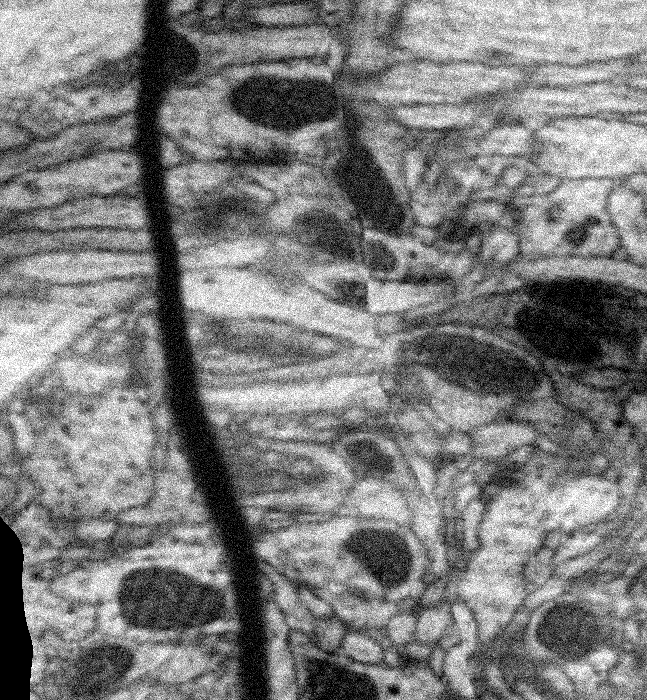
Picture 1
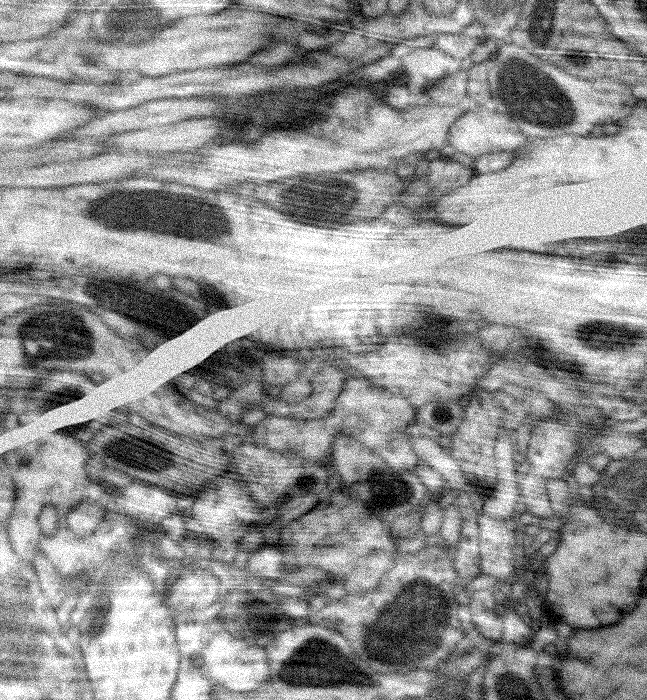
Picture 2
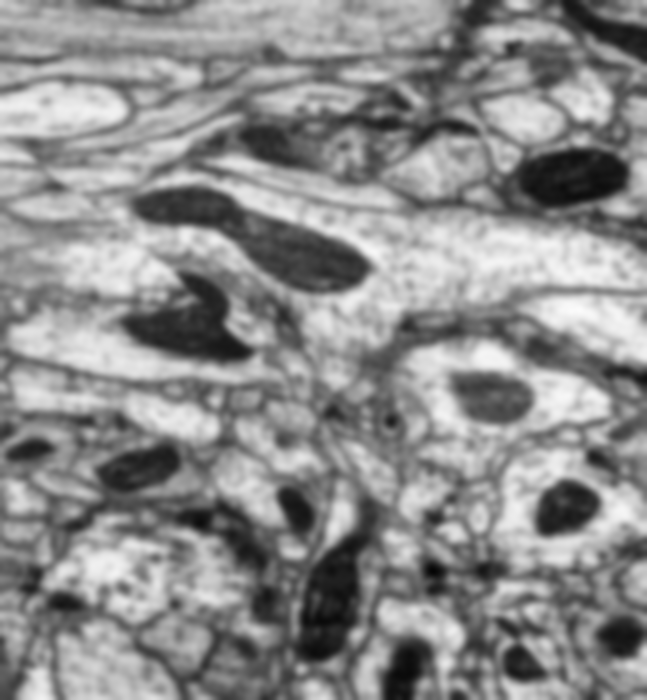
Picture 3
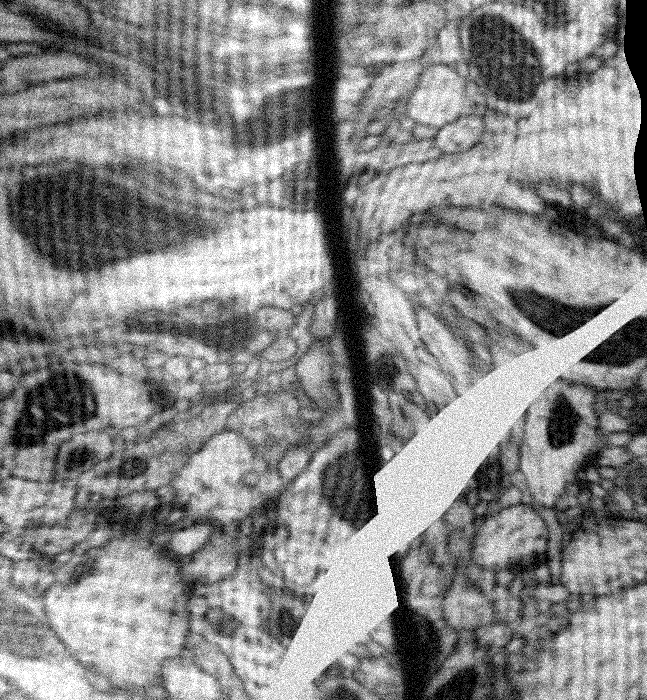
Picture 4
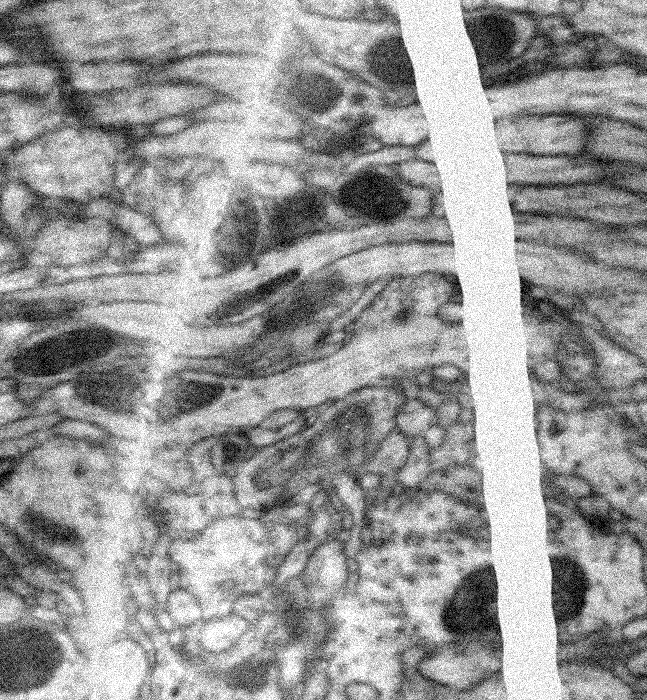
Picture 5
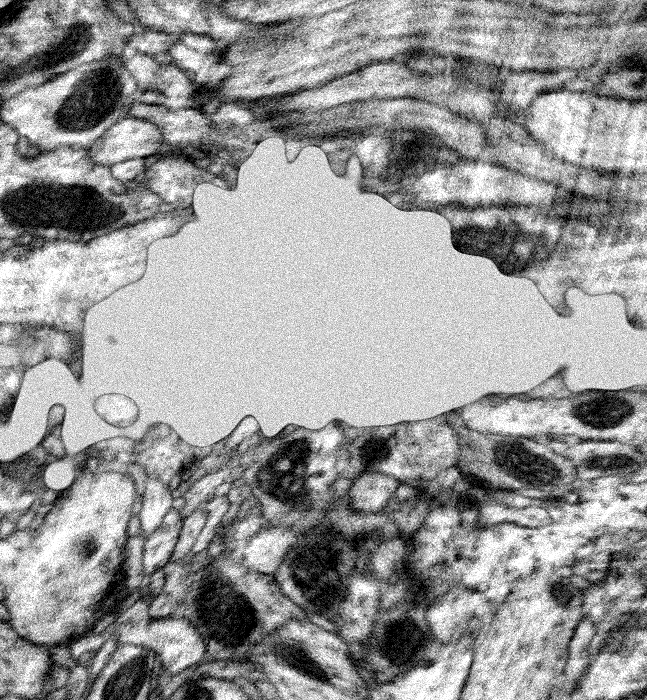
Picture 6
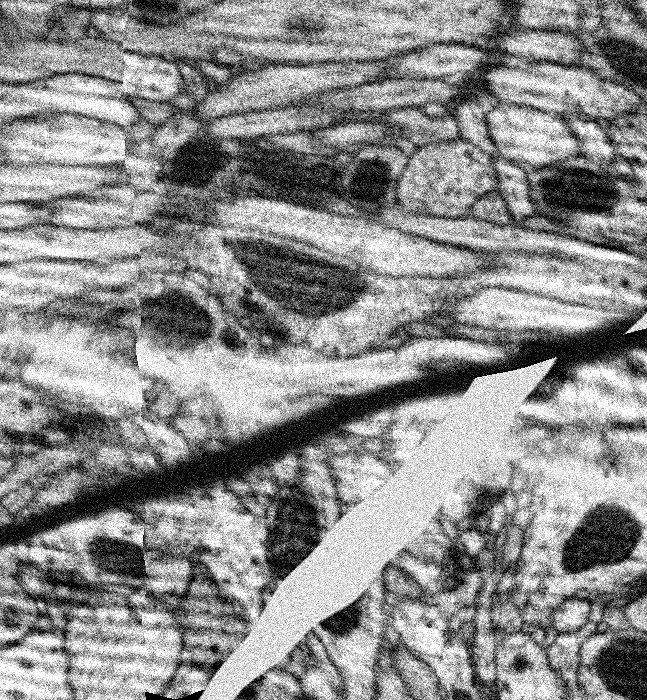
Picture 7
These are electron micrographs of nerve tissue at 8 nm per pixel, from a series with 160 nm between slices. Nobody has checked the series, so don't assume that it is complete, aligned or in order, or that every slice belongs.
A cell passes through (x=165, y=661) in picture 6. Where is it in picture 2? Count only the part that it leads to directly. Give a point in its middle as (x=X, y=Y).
(x=318, y=682)

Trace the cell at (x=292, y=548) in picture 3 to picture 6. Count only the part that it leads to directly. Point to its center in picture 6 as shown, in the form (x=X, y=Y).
(x=369, y=492)

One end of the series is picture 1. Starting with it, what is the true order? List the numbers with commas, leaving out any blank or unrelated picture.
1, 5, 7, 3, 6, 2, 4

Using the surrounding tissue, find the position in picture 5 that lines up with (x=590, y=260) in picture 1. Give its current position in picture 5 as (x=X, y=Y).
(x=37, y=288)

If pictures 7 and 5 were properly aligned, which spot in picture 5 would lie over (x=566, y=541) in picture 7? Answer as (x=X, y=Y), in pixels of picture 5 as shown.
(x=87, y=526)

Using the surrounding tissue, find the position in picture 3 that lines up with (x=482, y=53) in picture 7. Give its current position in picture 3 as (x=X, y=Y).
(x=499, y=47)

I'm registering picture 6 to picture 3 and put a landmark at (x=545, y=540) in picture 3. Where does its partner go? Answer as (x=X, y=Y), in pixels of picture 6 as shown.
(x=92, y=588)

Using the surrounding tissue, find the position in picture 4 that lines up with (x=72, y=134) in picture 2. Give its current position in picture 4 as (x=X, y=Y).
(x=26, y=79)

